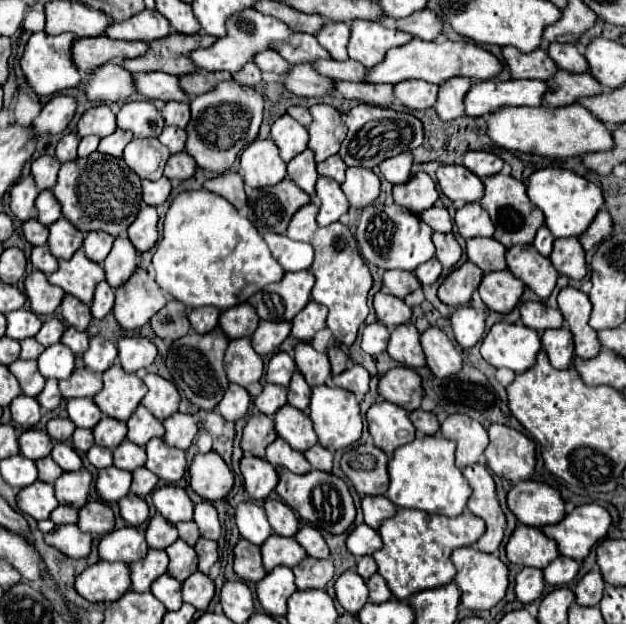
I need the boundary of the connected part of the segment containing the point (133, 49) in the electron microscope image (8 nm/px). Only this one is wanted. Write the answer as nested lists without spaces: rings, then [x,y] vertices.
[[[107,36],[77,38],[73,42],[71,54],[73,62],[81,72],[91,72],[93,68],[113,60],[113,58],[137,58],[147,52],[147,42],[125,42],[111,40]]]

